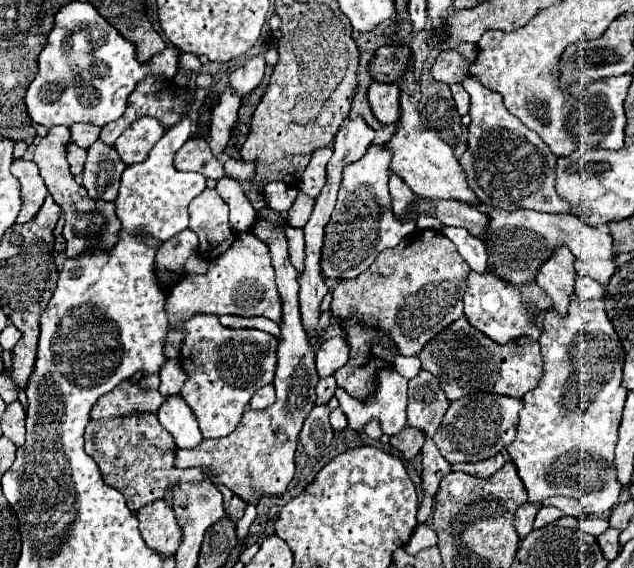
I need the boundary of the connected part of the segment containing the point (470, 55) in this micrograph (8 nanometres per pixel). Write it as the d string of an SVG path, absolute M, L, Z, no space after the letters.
M458 43L458 45L448 45L448 49L454 49L454 51L458 51L466 61L468 61L468 65L472 65L474 63L474 59L476 59L476 45L474 43Z

